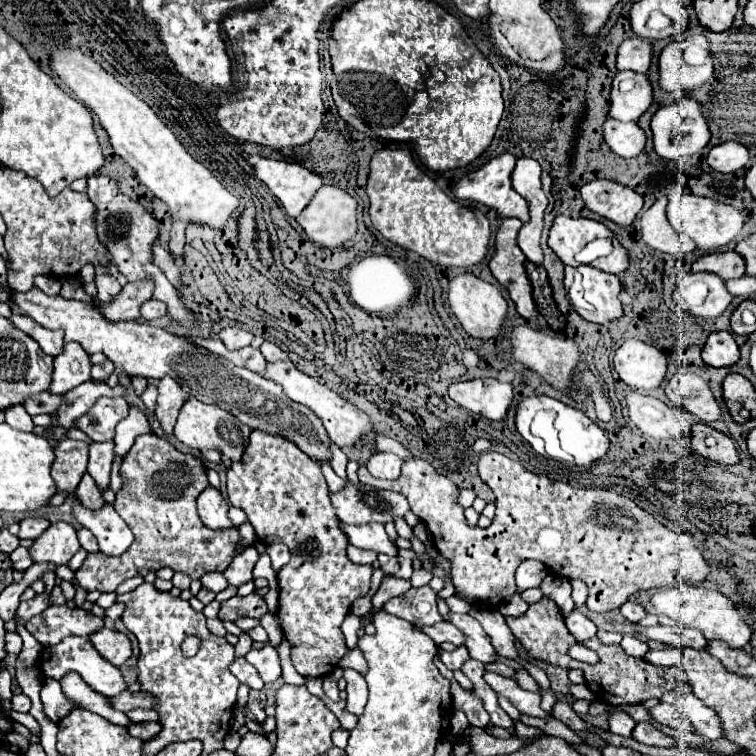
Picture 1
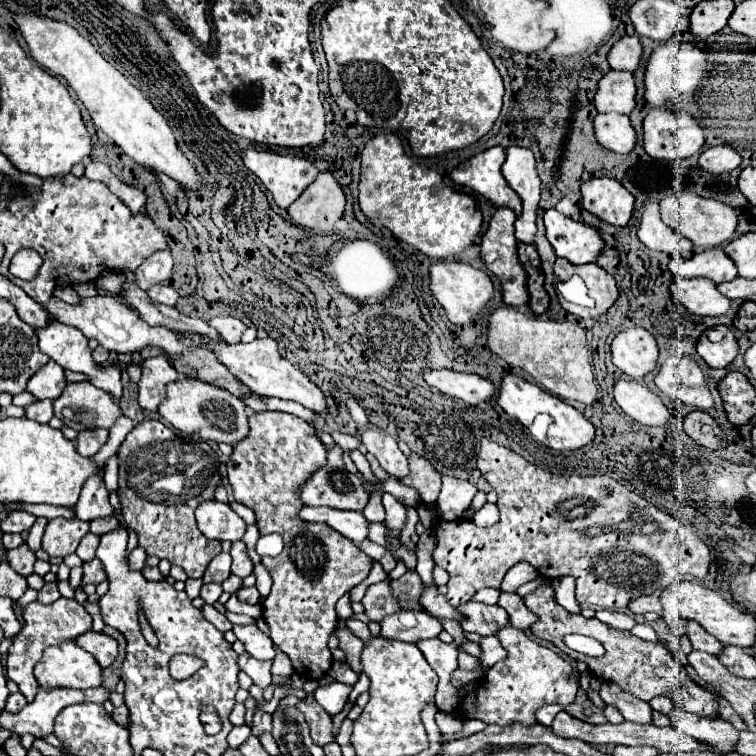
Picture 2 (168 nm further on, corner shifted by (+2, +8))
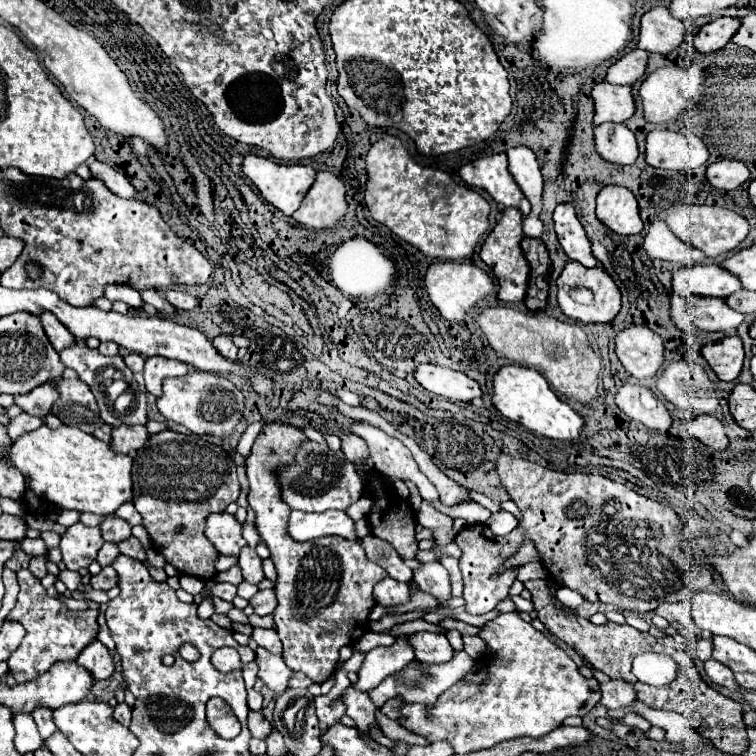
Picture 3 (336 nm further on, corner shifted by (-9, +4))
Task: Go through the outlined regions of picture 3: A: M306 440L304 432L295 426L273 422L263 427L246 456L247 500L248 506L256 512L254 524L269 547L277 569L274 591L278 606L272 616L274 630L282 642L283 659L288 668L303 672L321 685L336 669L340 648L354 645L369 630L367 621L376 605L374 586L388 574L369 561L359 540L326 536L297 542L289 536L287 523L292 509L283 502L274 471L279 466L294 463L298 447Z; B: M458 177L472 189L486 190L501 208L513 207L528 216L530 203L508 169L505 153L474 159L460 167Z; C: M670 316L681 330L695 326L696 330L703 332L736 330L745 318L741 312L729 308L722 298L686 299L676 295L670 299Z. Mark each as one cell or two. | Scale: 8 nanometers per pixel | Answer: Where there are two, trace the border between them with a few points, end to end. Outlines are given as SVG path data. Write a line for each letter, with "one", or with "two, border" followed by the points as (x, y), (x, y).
A: one
B: one
C: one

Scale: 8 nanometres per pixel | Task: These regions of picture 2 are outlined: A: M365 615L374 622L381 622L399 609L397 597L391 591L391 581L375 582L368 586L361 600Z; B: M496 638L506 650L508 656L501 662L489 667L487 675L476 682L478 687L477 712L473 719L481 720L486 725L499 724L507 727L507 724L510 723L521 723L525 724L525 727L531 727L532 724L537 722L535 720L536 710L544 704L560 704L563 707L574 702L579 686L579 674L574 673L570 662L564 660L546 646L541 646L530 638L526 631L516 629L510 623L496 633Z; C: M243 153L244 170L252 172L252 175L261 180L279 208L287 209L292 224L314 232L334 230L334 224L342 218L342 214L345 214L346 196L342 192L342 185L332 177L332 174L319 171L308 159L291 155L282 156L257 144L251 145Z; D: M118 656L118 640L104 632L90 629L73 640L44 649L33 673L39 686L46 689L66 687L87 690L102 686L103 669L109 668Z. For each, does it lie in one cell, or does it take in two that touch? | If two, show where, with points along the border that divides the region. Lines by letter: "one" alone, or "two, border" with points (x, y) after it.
A: one
B: one
C: two, border (319, 171), (303, 190), (287, 209)
D: two, border (75, 639), (96, 660), (102, 669)

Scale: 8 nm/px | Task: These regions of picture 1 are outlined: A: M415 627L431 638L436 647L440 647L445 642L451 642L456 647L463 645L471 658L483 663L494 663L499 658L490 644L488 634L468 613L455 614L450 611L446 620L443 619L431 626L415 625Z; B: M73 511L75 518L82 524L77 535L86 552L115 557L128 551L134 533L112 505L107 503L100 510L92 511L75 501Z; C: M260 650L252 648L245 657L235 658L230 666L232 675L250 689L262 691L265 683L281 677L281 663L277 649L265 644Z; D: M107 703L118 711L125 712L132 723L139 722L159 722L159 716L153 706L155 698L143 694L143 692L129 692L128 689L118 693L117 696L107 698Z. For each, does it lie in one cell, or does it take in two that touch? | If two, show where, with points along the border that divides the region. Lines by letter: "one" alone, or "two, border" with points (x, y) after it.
A: two, border (445, 620), (449, 621), (461, 633), (463, 644)
B: two, border (82, 527), (85, 527), (94, 536), (99, 551)
C: two, border (245, 656), (245, 659), (265, 682)
D: two, border (152, 708), (140, 707), (129, 709), (125, 712)

